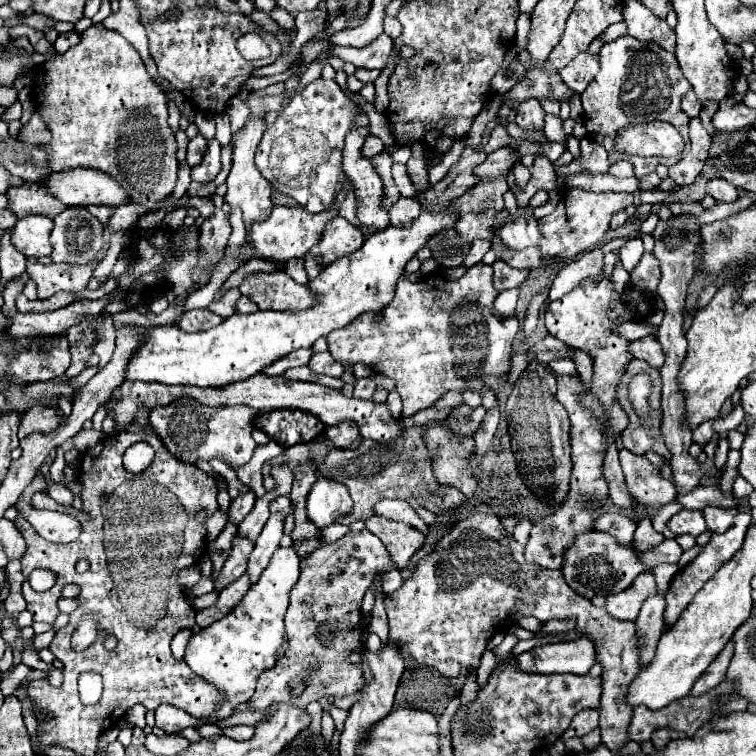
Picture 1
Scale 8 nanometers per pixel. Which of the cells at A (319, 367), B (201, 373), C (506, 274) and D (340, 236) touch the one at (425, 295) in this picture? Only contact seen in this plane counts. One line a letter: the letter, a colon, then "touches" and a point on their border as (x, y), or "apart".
A: touches (337, 360)
B: touches (370, 312)
C: touches (493, 279)
D: apart

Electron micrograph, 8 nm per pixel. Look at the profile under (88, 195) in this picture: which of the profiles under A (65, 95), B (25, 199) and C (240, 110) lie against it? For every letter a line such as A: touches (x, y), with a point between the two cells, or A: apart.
A: touches (97, 170)
B: touches (52, 195)
C: apart

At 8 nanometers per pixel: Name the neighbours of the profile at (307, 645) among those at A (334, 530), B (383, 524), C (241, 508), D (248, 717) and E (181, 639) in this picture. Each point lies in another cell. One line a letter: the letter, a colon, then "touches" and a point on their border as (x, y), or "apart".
A: touches (338, 539)
B: touches (383, 545)
C: apart
D: touches (258, 709)
E: apart

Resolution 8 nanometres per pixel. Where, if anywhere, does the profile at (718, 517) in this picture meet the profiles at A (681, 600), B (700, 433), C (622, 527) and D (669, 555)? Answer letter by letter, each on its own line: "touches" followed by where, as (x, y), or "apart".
A: touches (728, 527)
B: apart
C: apart
D: apart

